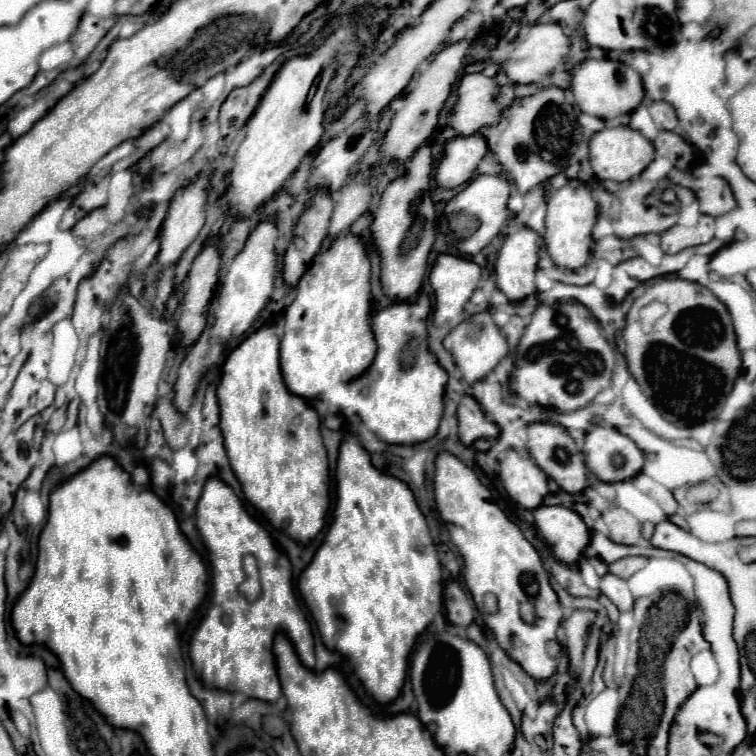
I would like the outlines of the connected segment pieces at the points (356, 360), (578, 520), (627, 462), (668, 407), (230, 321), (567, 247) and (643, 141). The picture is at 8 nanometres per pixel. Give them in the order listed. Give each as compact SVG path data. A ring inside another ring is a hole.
M354 233L338 235L328 249L318 253L294 289L294 299L284 311L284 337L280 367L286 387L298 397L320 397L330 387L362 375L374 355L370 315L370 259L366 245Z
M540 505L534 513L536 527L552 547L556 559L572 565L590 541L590 531L582 517L568 507Z
M596 425L586 433L582 447L588 469L602 481L624 481L640 473L644 453L636 443L614 427Z
M668 274L641 283L638 295L635 297L632 307L626 316L624 327L624 341L626 341L626 361L628 369L642 387L644 395L660 409L670 421L674 421L680 427L692 427L710 419L716 419L722 411L722 405L726 397L730 395L736 377L740 375L740 351L736 347L736 333L732 325L732 317L724 303L720 303L712 291L706 287L686 281L677 274ZM650 301L662 301L668 305L668 313L654 323L654 329L648 332L647 326L643 326L640 320L640 311Z
M272 219L260 221L248 235L244 249L232 259L232 265L228 267L228 275L220 287L220 295L216 299L216 311L214 311L214 325L212 325L212 337L216 341L228 341L232 337L242 337L266 301L272 295L274 289L274 277L276 277L276 241L280 233Z
M568 183L560 191L552 193L548 199L548 213L546 213L546 233L544 243L558 267L564 269L578 269L584 267L592 253L592 229L598 217L598 203L592 197L592 189L586 183Z
M630 127L602 129L590 139L590 165L592 165L598 179L630 181L632 177L640 175L652 159L654 159L652 143L642 133L638 133Z

